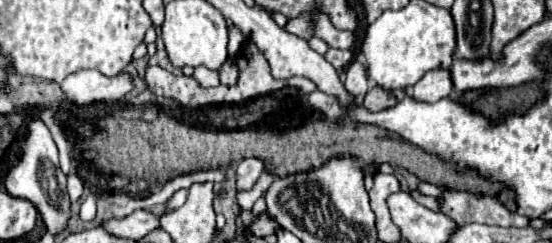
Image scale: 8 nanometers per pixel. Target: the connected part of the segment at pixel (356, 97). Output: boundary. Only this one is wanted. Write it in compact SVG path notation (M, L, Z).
M355 58L347 70L345 70L345 82L343 82L345 90L353 96L353 102L359 106L363 104L365 92L369 88L369 78L365 78L365 64L361 58Z

